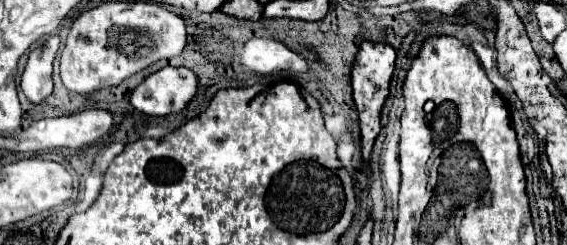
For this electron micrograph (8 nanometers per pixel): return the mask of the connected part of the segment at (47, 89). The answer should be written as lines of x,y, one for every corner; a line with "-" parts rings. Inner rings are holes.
51,36
43,46
35,48
25,64
21,76
21,90
33,102
39,104
53,92
53,60
59,48
59,36

